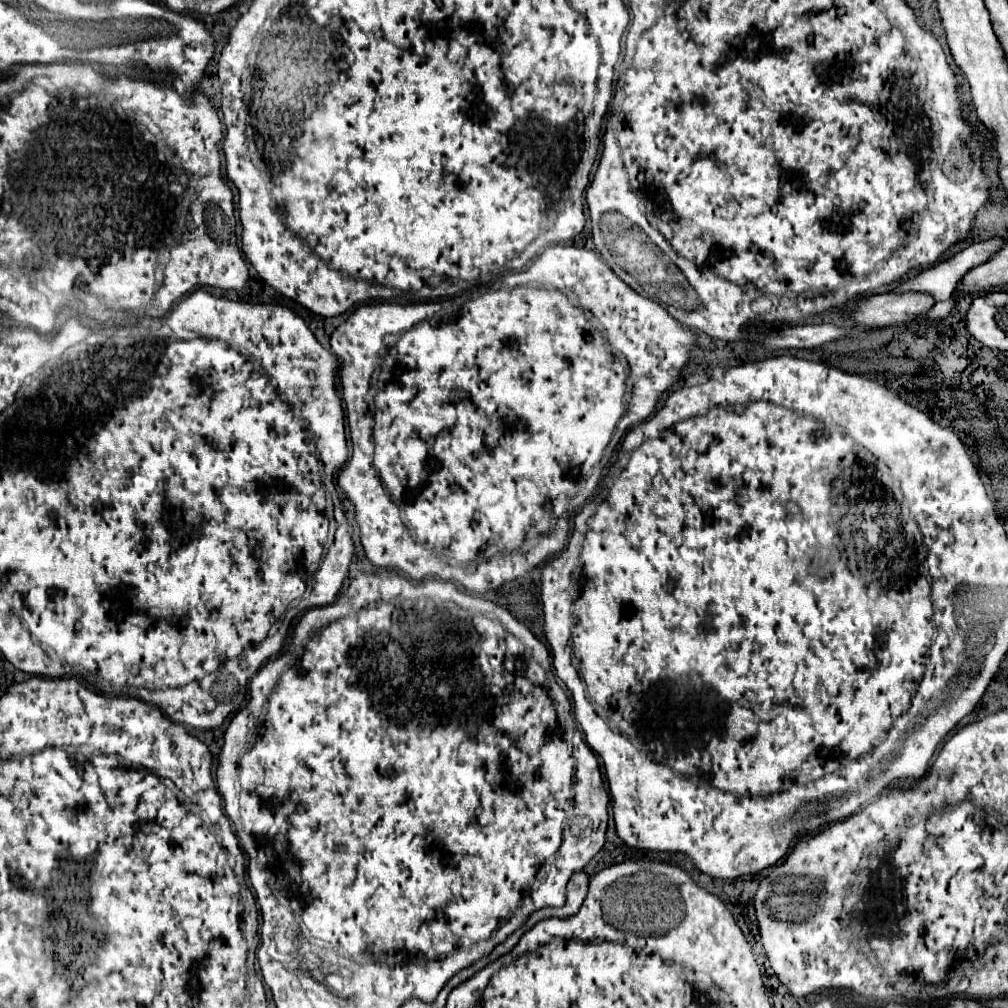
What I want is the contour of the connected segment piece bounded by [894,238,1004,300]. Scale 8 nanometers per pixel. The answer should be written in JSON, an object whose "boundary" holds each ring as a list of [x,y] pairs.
{"boundary":[[[992,238],[980,244],[970,244],[968,248],[950,256],[948,260],[928,266],[916,276],[904,280],[900,286],[894,288],[894,292],[902,294],[902,292],[916,290],[916,292],[928,292],[936,300],[948,300],[952,294],[952,288],[956,286],[956,280],[960,280],[976,264],[986,262],[1002,246],[1004,246],[1004,240],[1000,238]]]}

